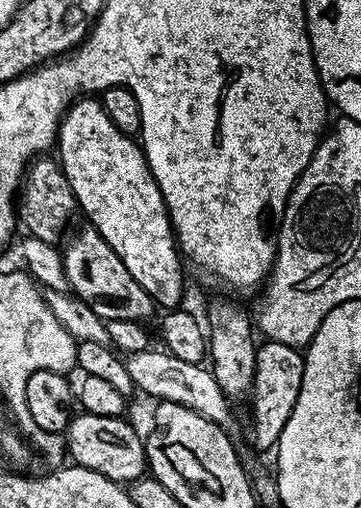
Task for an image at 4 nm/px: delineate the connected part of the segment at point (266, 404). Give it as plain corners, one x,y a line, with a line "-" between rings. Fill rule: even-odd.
265,339
257,347
256,373
254,374
254,382
250,393
250,401
252,400
252,436
250,435
250,444
252,448
262,450
262,448
270,447
269,449
271,449
273,446
279,445
282,430
294,410
294,402
298,402
303,373
304,357
301,349
291,348
282,342
274,342
270,339

